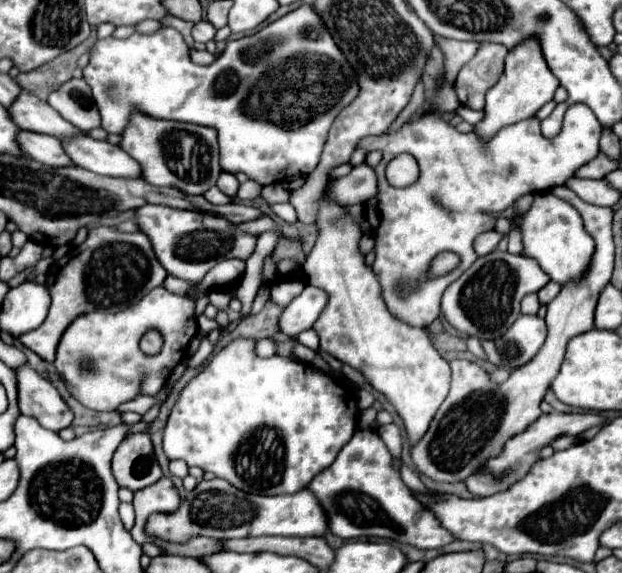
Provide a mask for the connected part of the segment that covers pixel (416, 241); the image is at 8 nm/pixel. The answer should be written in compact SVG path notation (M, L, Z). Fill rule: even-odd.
M585 104L569 106L569 110L565 114L563 130L553 140L543 138L537 118L529 118L529 120L513 124L511 128L503 128L491 142L481 144L481 140L477 138L475 132L469 132L469 134L457 132L455 126L451 126L437 112L425 112L417 120L409 120L397 132L389 134L389 152L381 152L383 160L375 166L377 194L365 202L365 220L375 230L373 272L381 284L381 296L383 296L389 312L397 320L407 322L409 326L421 326L421 328L429 326L435 318L439 318L439 304L441 304L441 296L443 296L445 288L451 282L455 282L477 258L477 254L473 250L473 240L481 232L493 230L501 212L511 208L521 196L551 190L555 186L565 186L565 182L575 174L577 168L591 162L599 154L599 136L601 136L601 124L597 122L595 114ZM403 152L415 156L415 160L419 164L419 178L411 186L395 188L385 178L385 166L393 156L403 154ZM445 250L459 254L461 264L447 276L427 280L425 274L429 270L431 260L439 252L445 252ZM399 282L403 282L403 284L417 282L417 288L425 288L425 290L417 290L417 306L409 306L403 298L397 296L395 286Z

